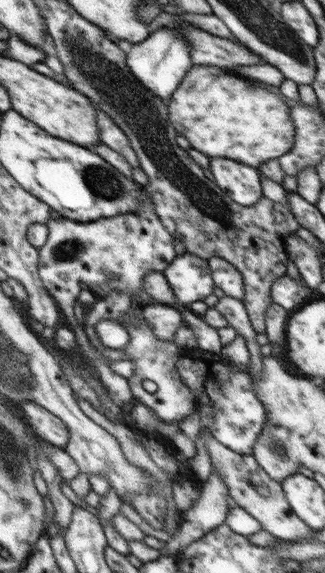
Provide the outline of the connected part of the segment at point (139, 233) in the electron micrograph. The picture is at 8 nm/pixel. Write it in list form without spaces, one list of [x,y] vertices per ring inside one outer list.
[[[138,186],[142,197],[142,204],[135,213],[123,213],[111,218],[98,219],[77,225],[69,219],[51,218],[48,227],[47,241],[38,248],[39,261],[38,272],[45,289],[56,301],[69,327],[75,324],[73,306],[78,295],[83,290],[83,285],[92,292],[95,291],[101,297],[108,296],[109,292],[122,292],[130,295],[131,299],[137,301],[135,291],[141,291],[143,277],[149,271],[162,272],[177,256],[173,246],[174,237],[163,227],[159,216],[155,213],[154,202],[144,192],[143,186]]]

